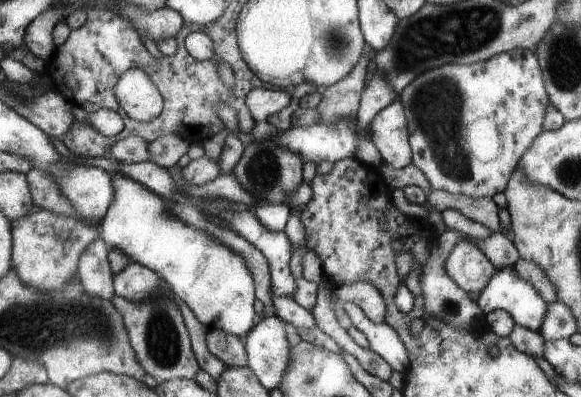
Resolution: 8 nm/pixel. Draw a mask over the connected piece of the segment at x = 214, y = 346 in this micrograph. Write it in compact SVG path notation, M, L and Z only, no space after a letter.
M213 329L207 332L208 349L221 359L227 366L246 366L248 354L245 344L238 336L223 329Z

